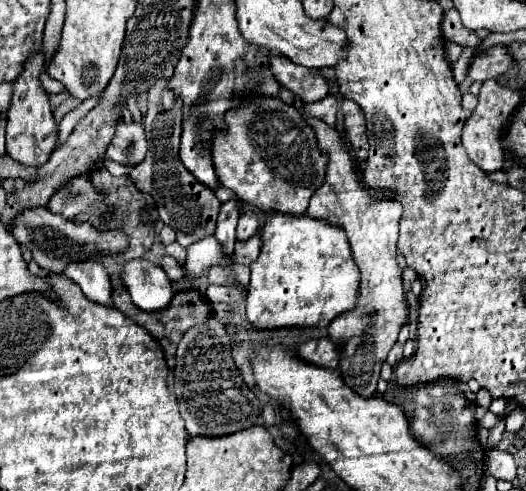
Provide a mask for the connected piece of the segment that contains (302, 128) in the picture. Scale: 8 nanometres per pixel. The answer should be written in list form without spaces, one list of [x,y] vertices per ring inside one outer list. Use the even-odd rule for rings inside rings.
[[[241,98],[237,108],[227,112],[227,126],[227,132],[215,132],[213,138],[213,160],[219,182],[233,190],[243,202],[259,208],[261,212],[283,212],[293,216],[305,214],[309,198],[321,188],[325,180],[327,156],[319,150],[315,130],[305,124],[301,114],[281,98]]]

